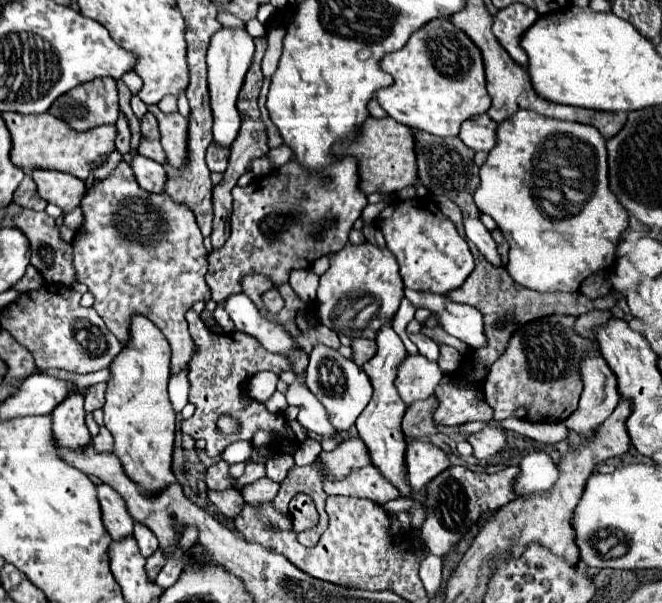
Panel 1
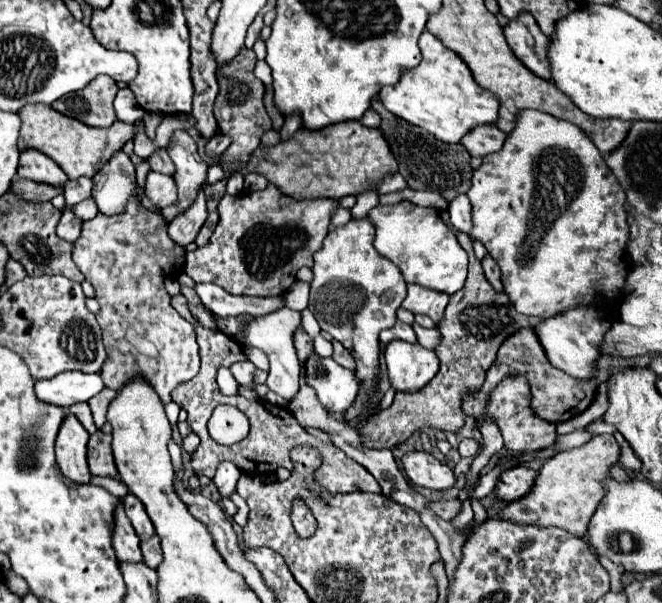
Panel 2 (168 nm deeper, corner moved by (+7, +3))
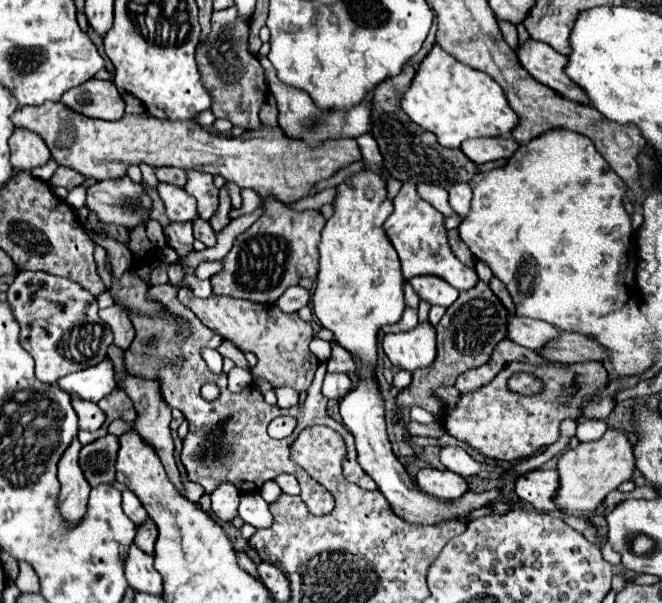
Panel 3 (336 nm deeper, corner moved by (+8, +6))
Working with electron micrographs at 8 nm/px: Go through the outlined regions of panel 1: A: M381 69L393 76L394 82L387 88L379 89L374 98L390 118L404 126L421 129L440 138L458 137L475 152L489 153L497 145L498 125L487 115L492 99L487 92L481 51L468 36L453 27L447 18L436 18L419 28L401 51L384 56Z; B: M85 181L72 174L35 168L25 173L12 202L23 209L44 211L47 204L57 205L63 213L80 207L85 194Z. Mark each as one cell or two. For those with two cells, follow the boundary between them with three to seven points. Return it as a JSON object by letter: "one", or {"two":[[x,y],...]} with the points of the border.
{"A":{"two":[[486,113],[481,113],[467,119],[460,126],[458,136]]},"B":{"two":[[30,173],[37,192],[47,203]]}}

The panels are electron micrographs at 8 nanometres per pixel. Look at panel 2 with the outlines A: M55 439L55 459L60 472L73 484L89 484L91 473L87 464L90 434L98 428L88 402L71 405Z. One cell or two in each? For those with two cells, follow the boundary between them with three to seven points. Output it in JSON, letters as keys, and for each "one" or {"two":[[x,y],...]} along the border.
{"A":{"two":[[68,413],[71,412],[89,434]]}}

